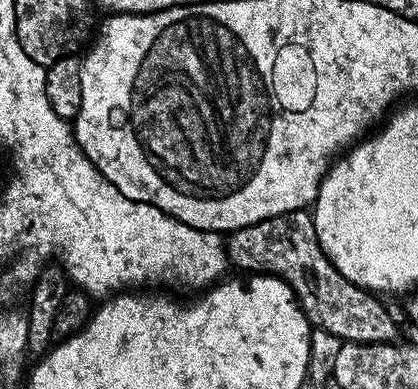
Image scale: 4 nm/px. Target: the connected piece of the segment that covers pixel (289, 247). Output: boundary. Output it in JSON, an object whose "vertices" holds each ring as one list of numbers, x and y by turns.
{"vertices":[[307,210,287,211,278,217,266,217,266,221,258,221,249,227,243,227,227,236,228,261,240,273,263,273,277,275,290,285,296,294,296,300,308,318,313,328,321,327,328,335,333,335,336,341,346,343,391,343,397,338,396,323,388,316,388,311,379,303,375,294,369,293,363,287,354,285,326,257,322,245,316,236,316,226]]}

